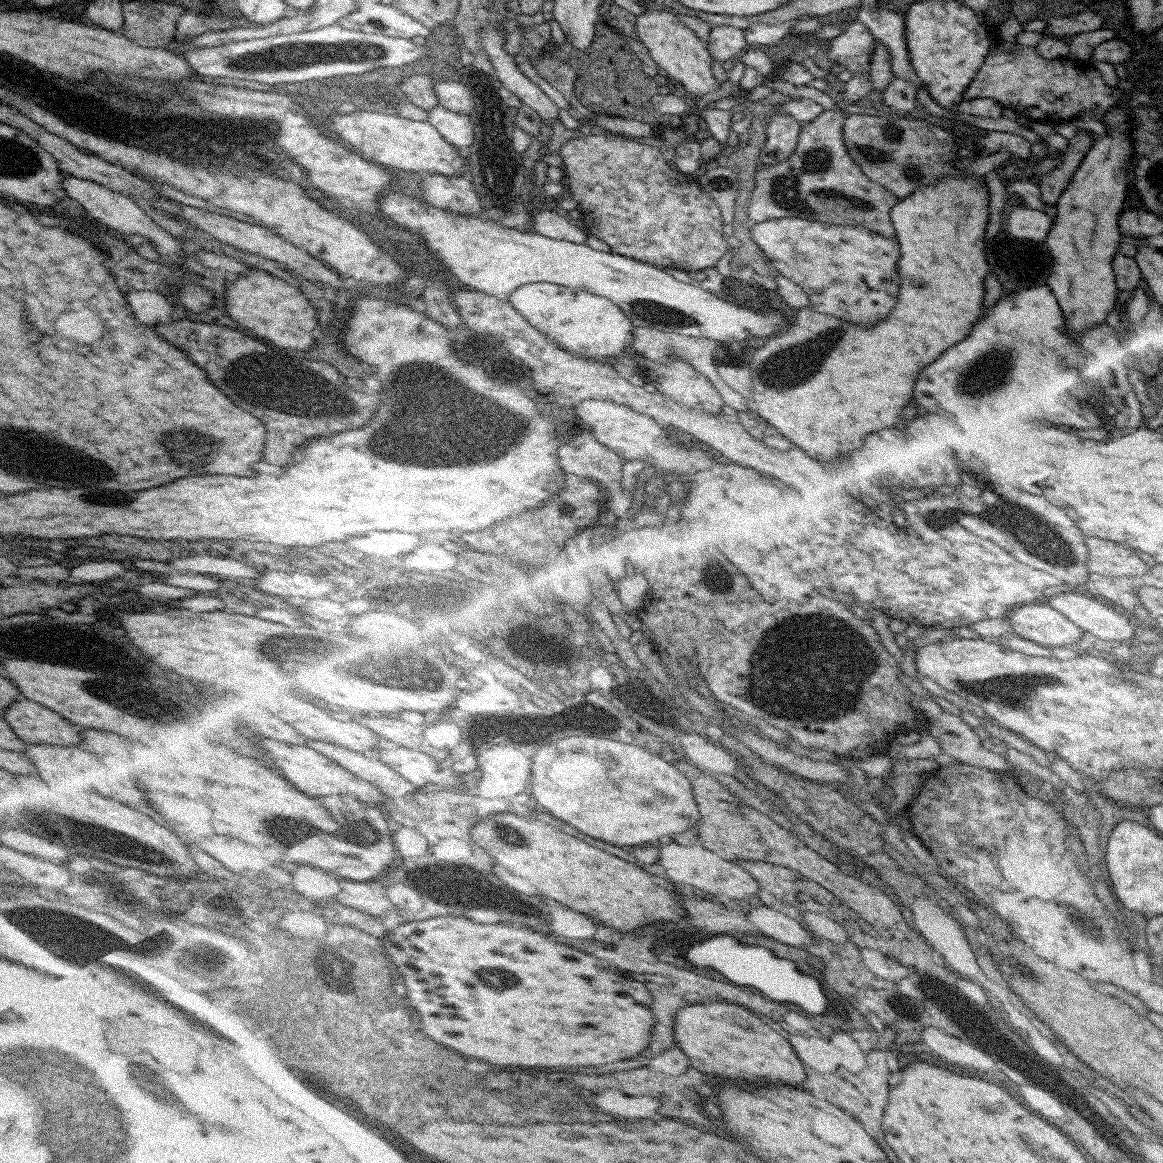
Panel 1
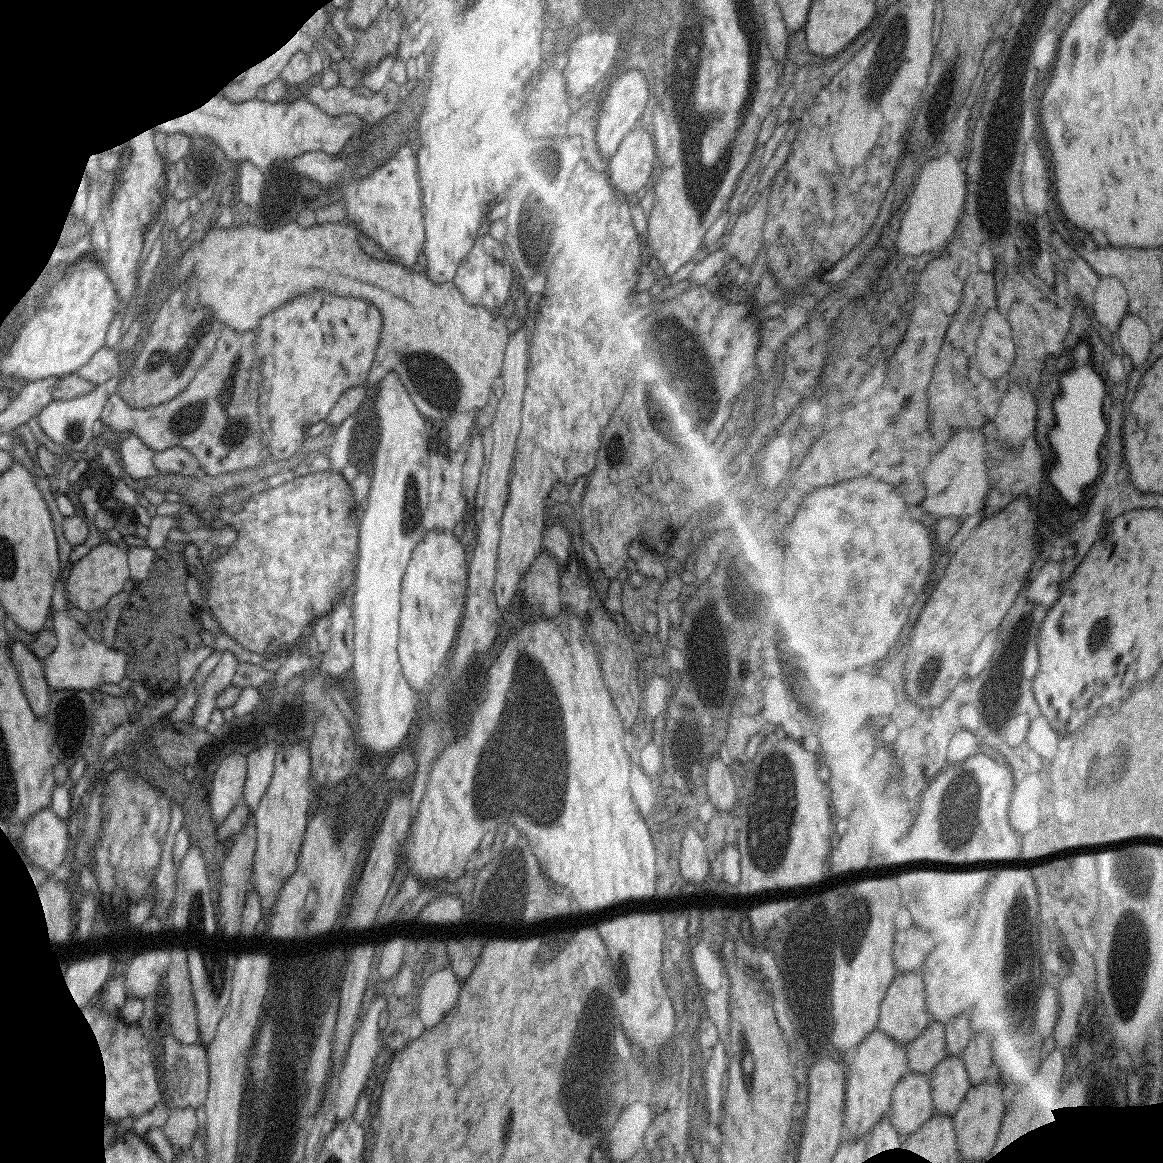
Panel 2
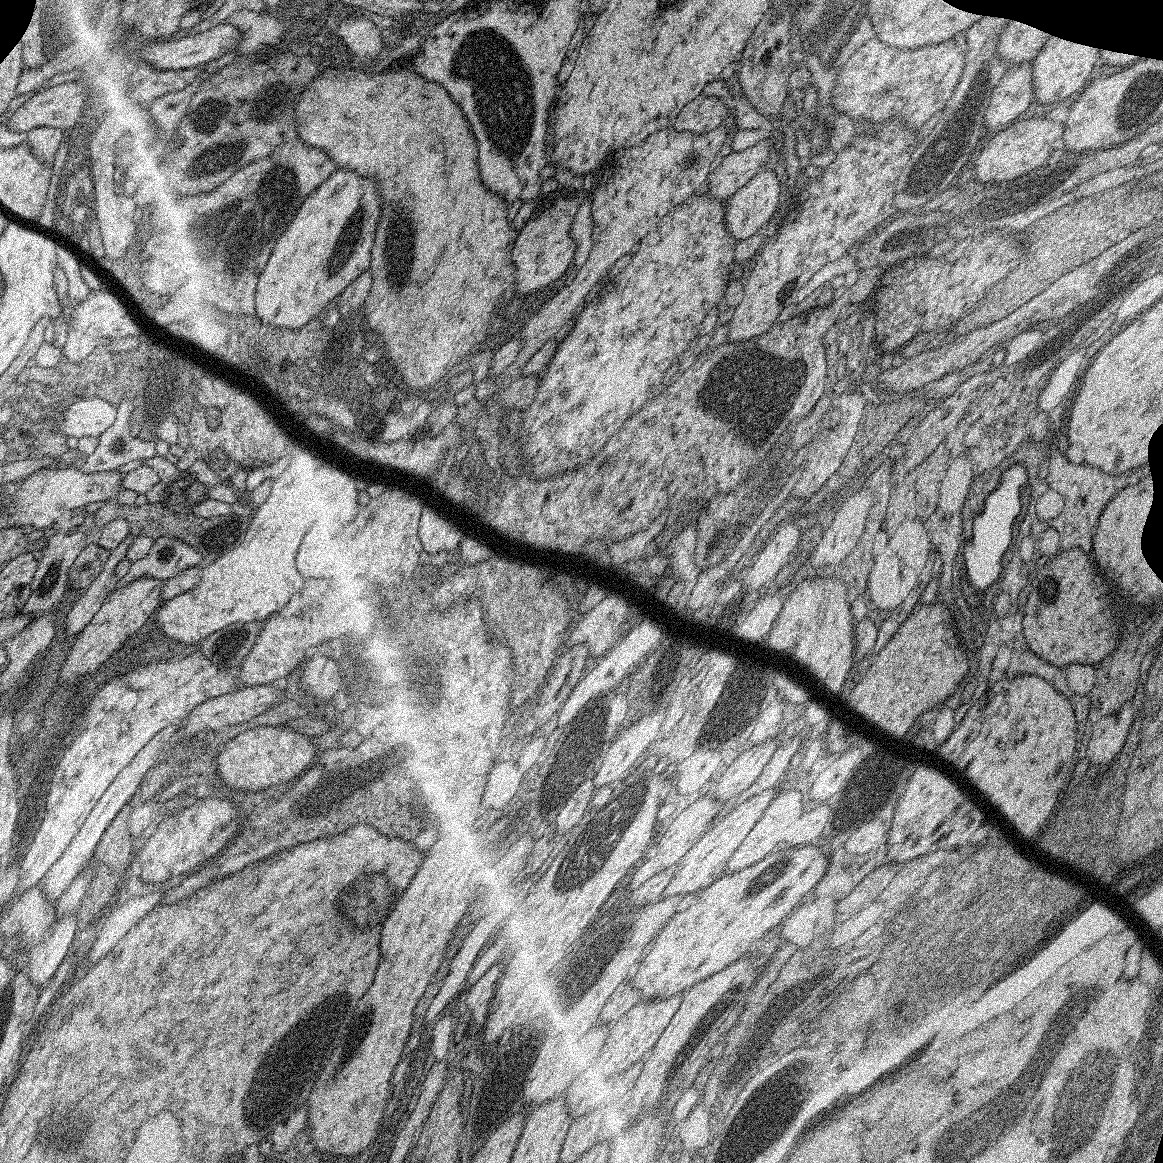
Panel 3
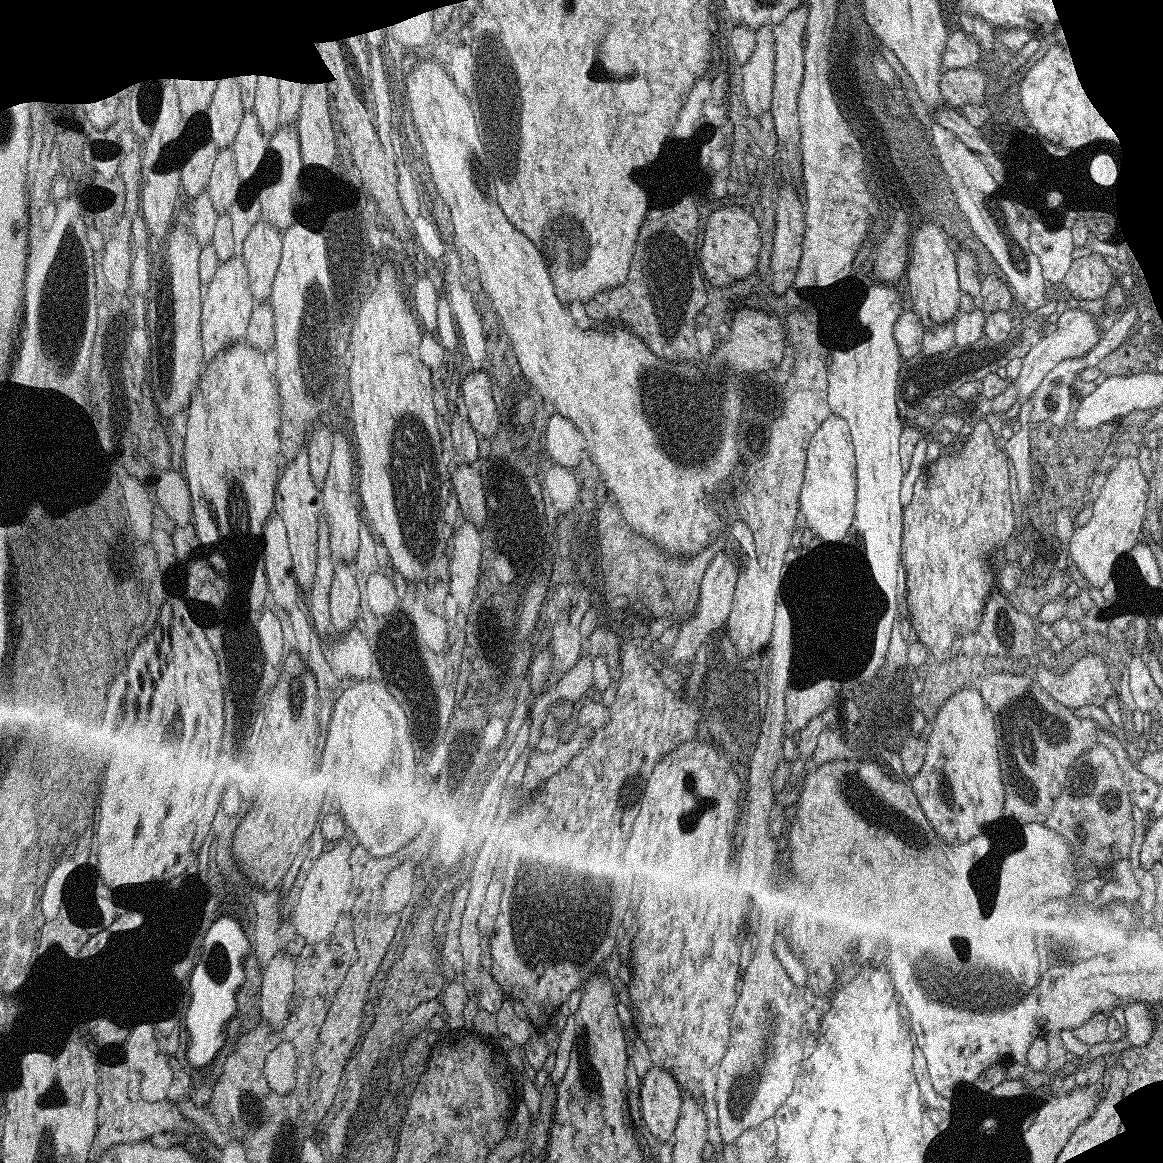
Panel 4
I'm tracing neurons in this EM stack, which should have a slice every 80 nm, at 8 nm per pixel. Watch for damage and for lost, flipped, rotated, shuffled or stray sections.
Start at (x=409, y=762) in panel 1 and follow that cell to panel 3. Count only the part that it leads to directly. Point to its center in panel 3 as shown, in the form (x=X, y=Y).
(x=743, y=772)

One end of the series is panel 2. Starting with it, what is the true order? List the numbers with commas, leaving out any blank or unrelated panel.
2, 1, 4, 3

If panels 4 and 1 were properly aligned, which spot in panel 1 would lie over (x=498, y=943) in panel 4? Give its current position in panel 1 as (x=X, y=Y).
(x=827, y=741)

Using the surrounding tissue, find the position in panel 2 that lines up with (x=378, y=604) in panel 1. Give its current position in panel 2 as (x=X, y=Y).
(x=702, y=803)

